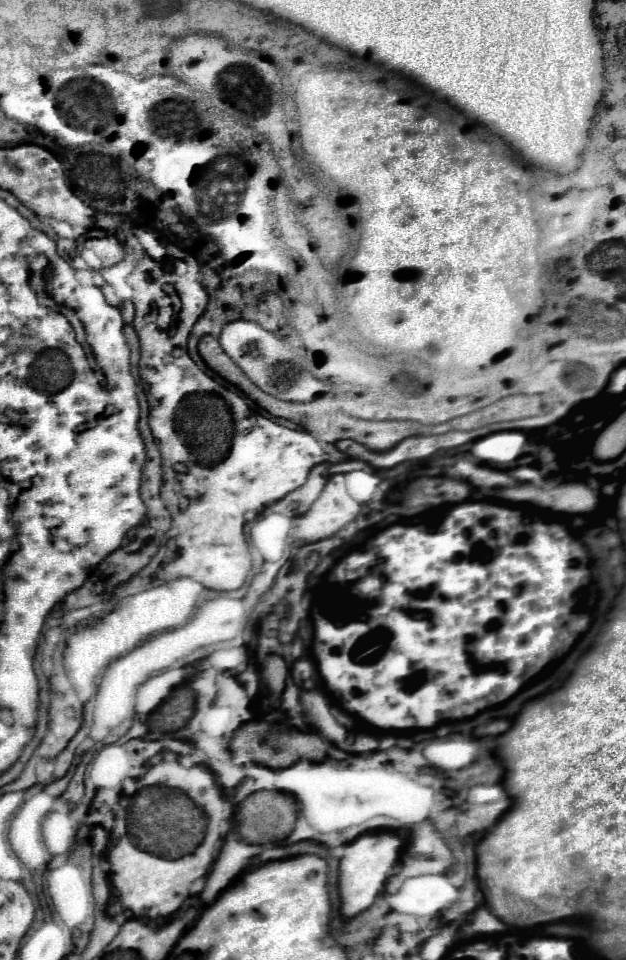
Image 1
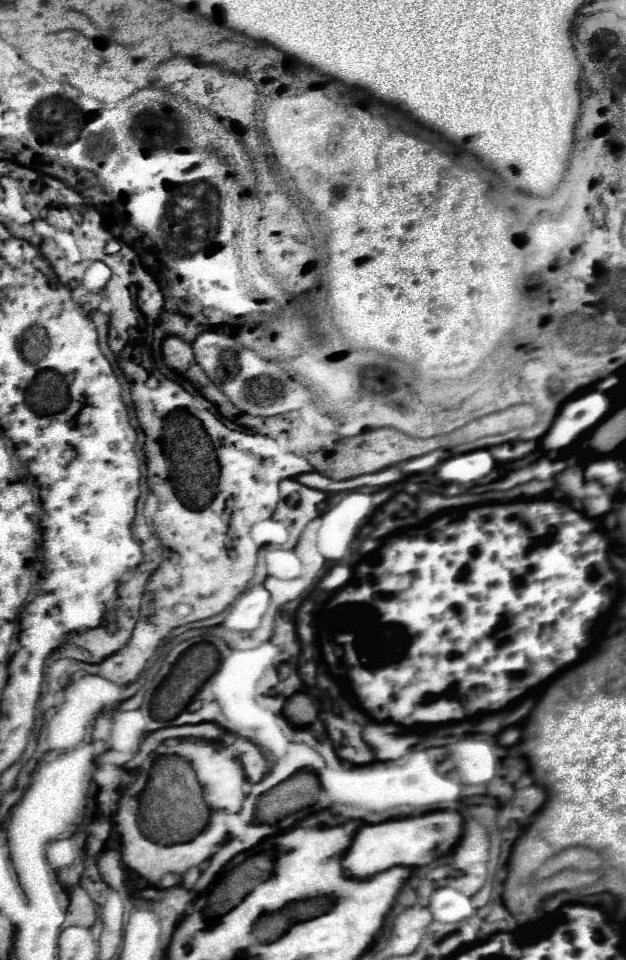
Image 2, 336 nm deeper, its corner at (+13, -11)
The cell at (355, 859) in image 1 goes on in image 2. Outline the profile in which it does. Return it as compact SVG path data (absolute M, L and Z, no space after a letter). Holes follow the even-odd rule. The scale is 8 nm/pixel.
M439 810L421 816L409 816L399 820L387 820L381 824L363 824L351 840L349 850L343 856L343 872L355 880L367 880L379 872L395 866L425 866L445 854L457 844L461 836L463 820L457 812Z

